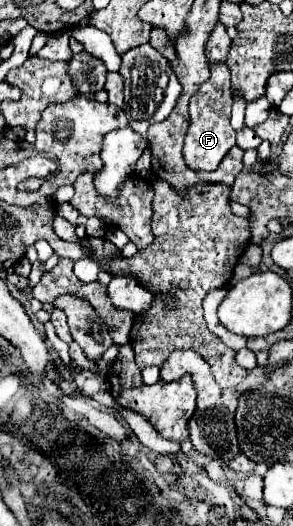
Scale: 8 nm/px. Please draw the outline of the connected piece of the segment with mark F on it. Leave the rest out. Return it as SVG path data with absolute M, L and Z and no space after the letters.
M209 64L211 68L211 78L203 84L203 88L197 92L197 96L191 98L189 104L189 114L191 114L191 124L185 134L185 146L183 146L183 158L185 164L191 170L217 170L219 162L225 158L225 154L235 146L235 130L229 124L231 118L231 72L227 64Z

